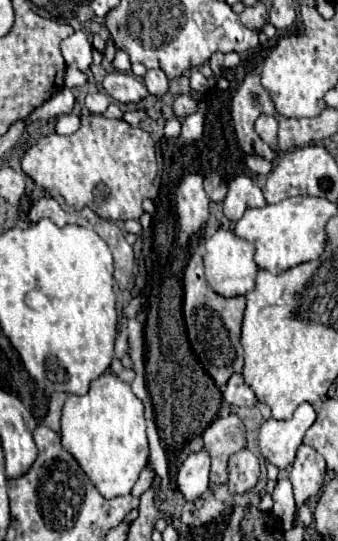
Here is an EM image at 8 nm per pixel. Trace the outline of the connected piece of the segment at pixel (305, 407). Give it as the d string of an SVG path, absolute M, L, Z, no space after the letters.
M302 403L294 417L288 421L268 419L260 427L260 451L262 457L276 465L278 469L286 469L294 463L296 451L302 445L306 431L316 421L316 409L310 403Z

